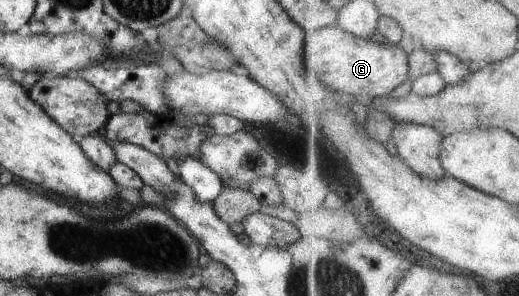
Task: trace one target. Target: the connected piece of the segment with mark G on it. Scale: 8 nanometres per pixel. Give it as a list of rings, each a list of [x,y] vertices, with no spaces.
[[[340,25],[310,30],[305,35],[303,62],[310,77],[319,76],[336,91],[360,100],[376,101],[387,98],[394,89],[411,79],[411,59],[408,51],[392,42],[379,43],[372,38],[361,38]]]

